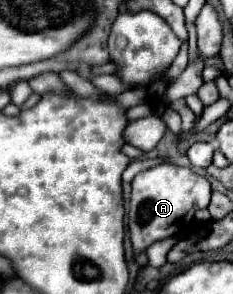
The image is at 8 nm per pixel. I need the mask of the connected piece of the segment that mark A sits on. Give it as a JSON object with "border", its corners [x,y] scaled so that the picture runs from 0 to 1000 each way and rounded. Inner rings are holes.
{"border":[[[691,554],[631,582],[605,582],[562,616],[562,690],[554,690],[554,793],[571,861],[597,867],[682,813],[734,806],[837,745],[837,718],[888,711],[906,690],[906,629],[880,602],[828,588],[803,568]],[[828,738],[828,745],[820,745]]]}

